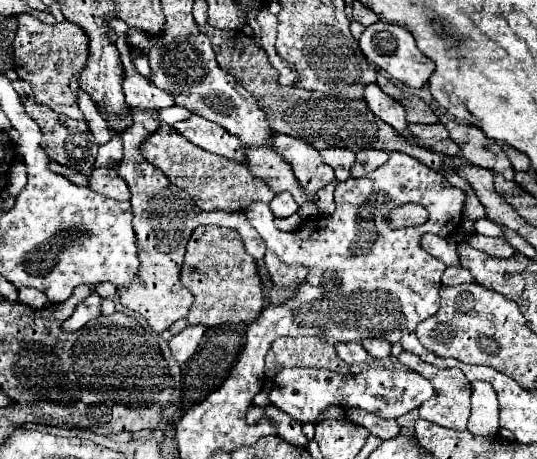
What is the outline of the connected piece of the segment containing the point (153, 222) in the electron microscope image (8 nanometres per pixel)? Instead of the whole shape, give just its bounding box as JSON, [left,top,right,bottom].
[117,108,265,332]

